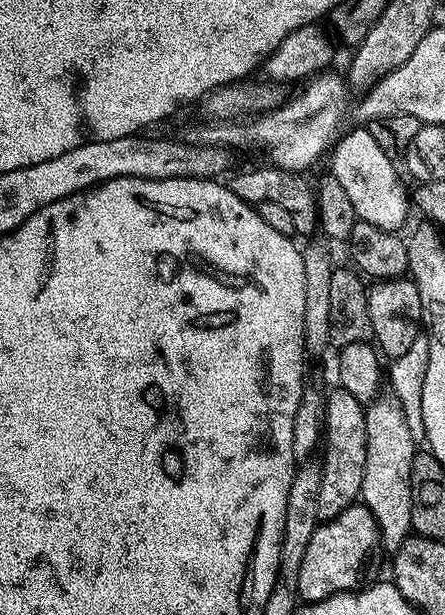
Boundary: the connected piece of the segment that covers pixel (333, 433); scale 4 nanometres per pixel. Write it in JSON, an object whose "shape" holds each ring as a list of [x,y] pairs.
{"shape":[[[336,385],[324,399],[324,417],[322,420],[322,449],[324,457],[321,462],[321,484],[317,497],[318,519],[330,520],[338,517],[359,496],[362,489],[362,473],[366,473],[366,410],[365,404],[348,393],[342,386]]]}

